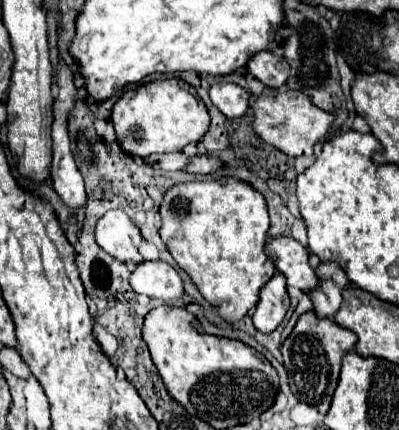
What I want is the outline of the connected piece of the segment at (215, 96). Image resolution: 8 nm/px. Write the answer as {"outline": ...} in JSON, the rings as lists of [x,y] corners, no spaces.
{"outline":[[[219,82],[209,88],[211,102],[227,116],[227,118],[239,118],[247,112],[249,108],[249,90],[245,90],[239,84],[229,84],[229,82]]]}

